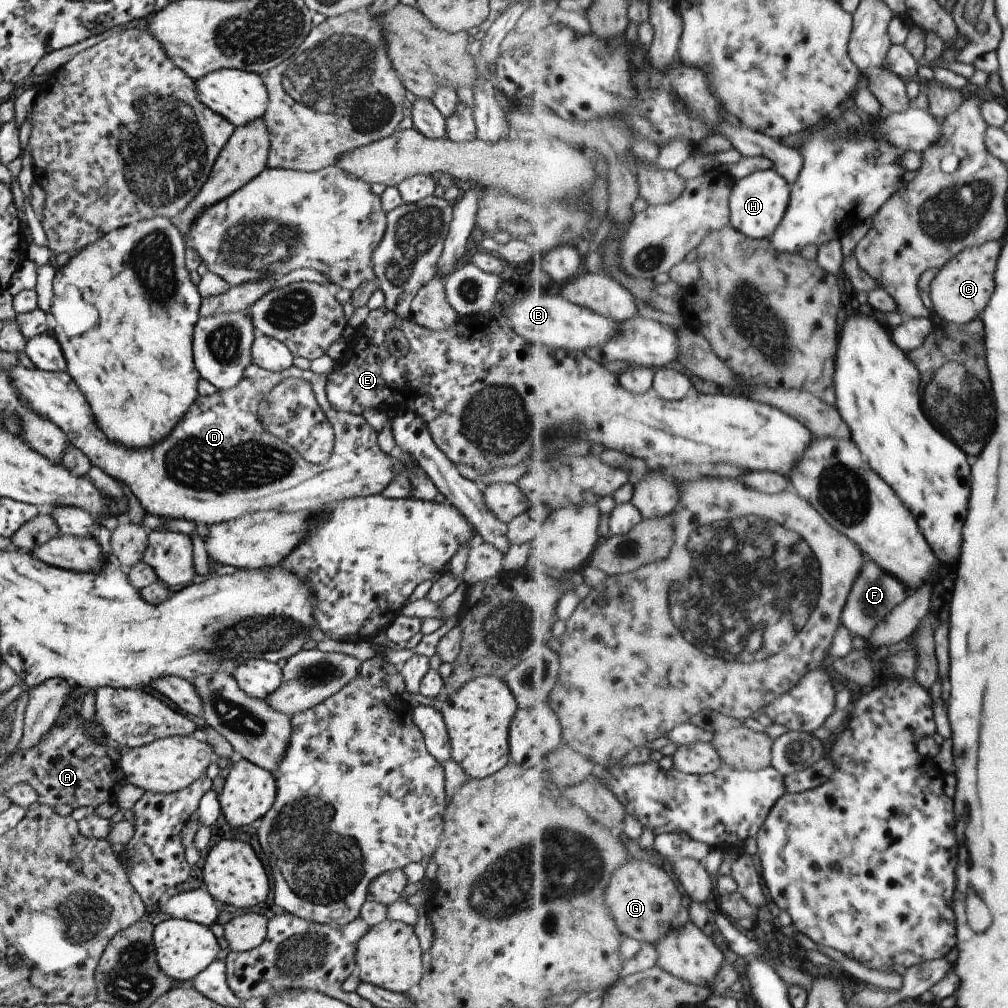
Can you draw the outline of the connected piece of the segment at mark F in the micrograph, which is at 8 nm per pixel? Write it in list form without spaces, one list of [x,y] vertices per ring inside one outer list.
[[[867,559],[862,572],[863,574],[857,580],[852,594],[848,598],[848,604],[845,605],[842,623],[852,634],[857,634],[868,642],[868,638],[877,624],[911,593],[898,578],[884,571],[875,561]]]

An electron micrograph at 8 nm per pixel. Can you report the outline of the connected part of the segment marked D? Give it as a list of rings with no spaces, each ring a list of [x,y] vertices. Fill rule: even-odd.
[[[249,363],[241,380],[225,390],[216,390],[211,395],[197,395],[185,414],[175,426],[152,447],[127,448],[124,444],[110,441],[98,427],[88,402],[73,379],[65,372],[25,369],[20,364],[8,371],[12,385],[37,414],[56,424],[76,449],[79,449],[91,465],[100,468],[111,478],[125,484],[135,496],[144,512],[160,519],[183,519],[207,526],[232,521],[257,511],[292,513],[300,510],[315,510],[324,505],[351,497],[364,497],[380,493],[395,473],[408,473],[402,458],[395,451],[383,453],[376,444],[376,432],[362,415],[335,410],[328,404],[324,391],[328,377],[315,374],[291,365],[282,371],[268,371]],[[283,379],[301,379],[310,384],[314,399],[330,422],[333,436],[330,457],[321,465],[308,463],[300,454],[279,437],[269,434],[258,421],[257,407],[260,400]]]

